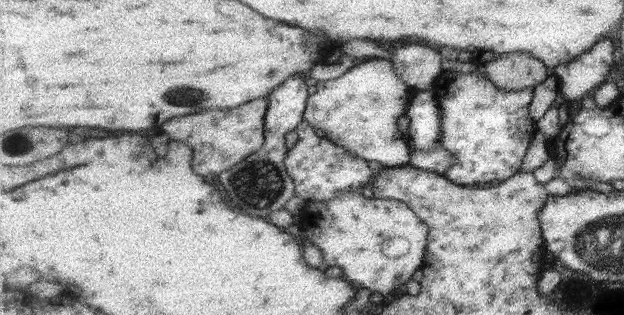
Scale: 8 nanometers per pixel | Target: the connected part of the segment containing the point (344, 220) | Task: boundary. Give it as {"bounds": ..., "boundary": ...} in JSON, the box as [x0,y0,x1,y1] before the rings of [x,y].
{"bounds":[302,192,430,295],"boundary":[[[341,192],[332,200],[308,202],[302,213],[309,214],[312,222],[312,234],[302,237],[303,244],[310,242],[326,250],[324,260],[330,266],[340,266],[348,280],[371,292],[396,295],[396,290],[408,284],[425,263],[430,227],[405,202]]]}

